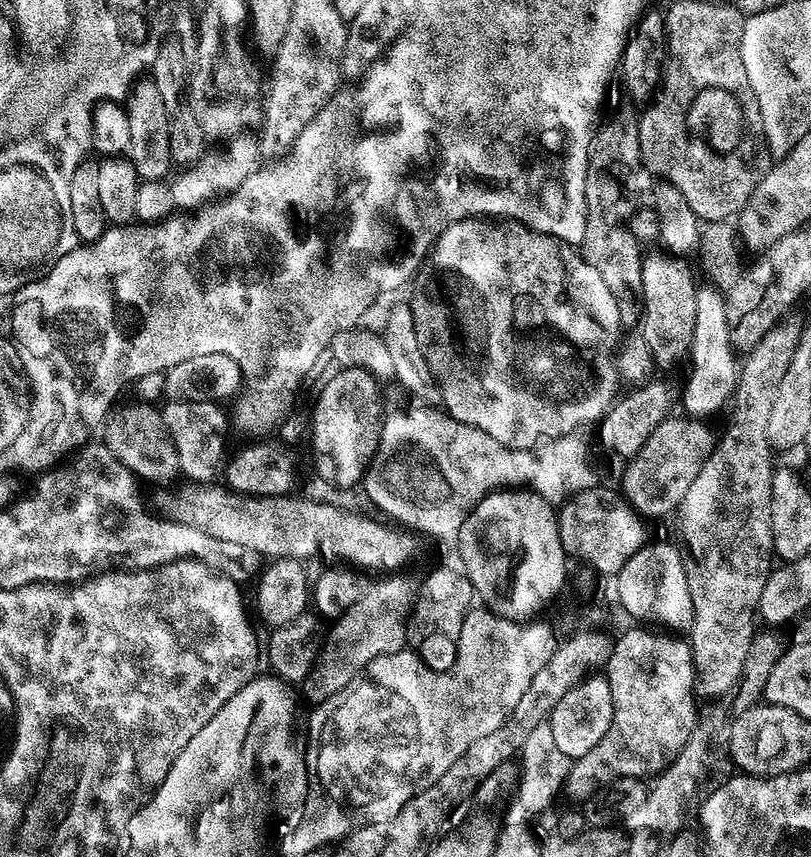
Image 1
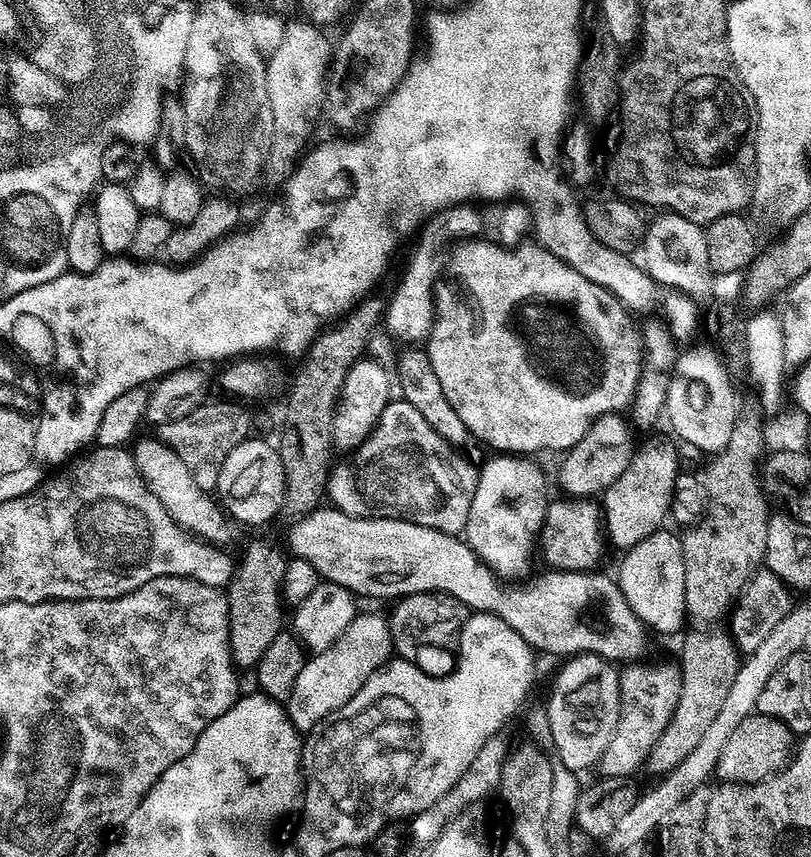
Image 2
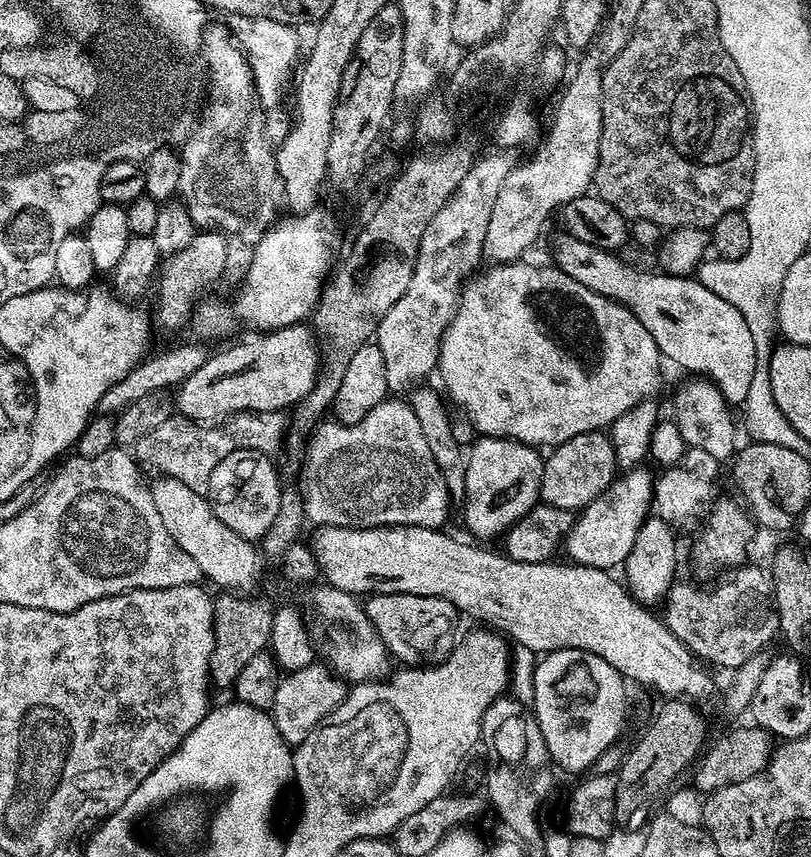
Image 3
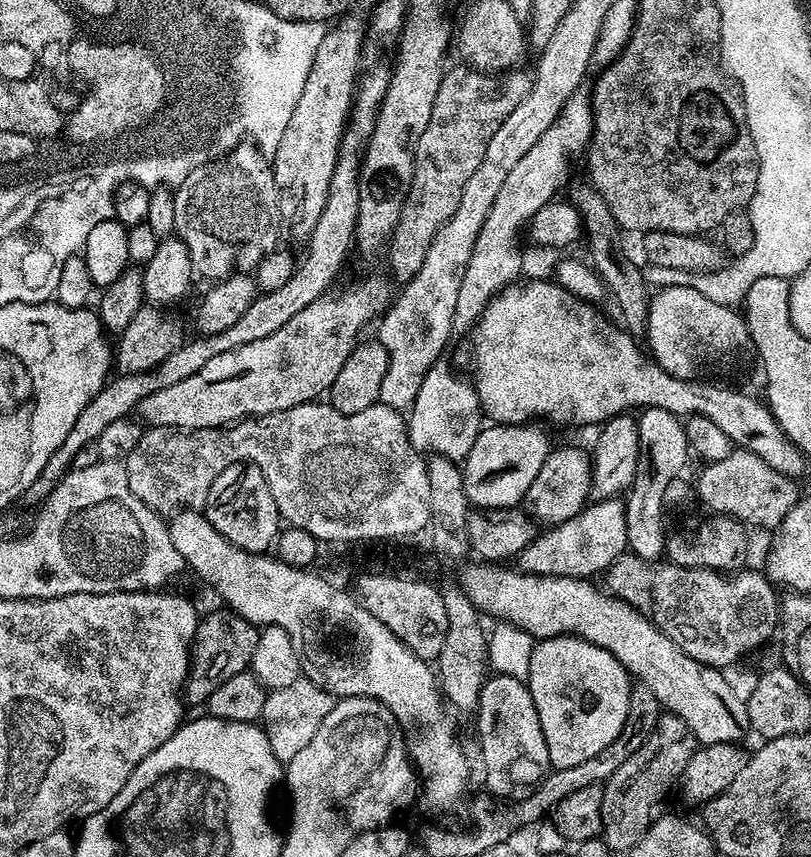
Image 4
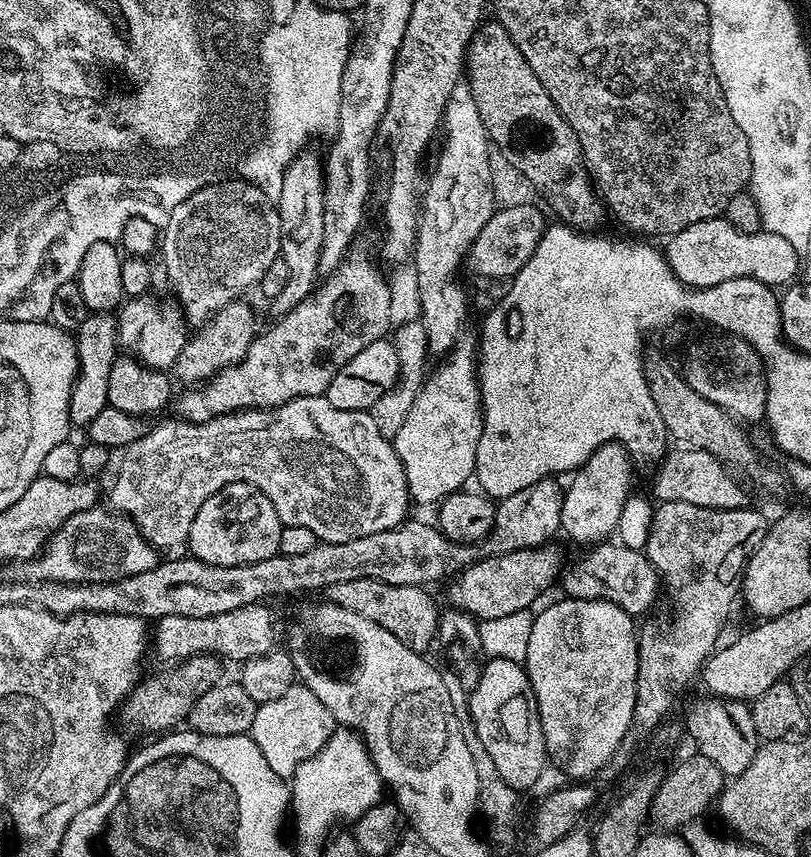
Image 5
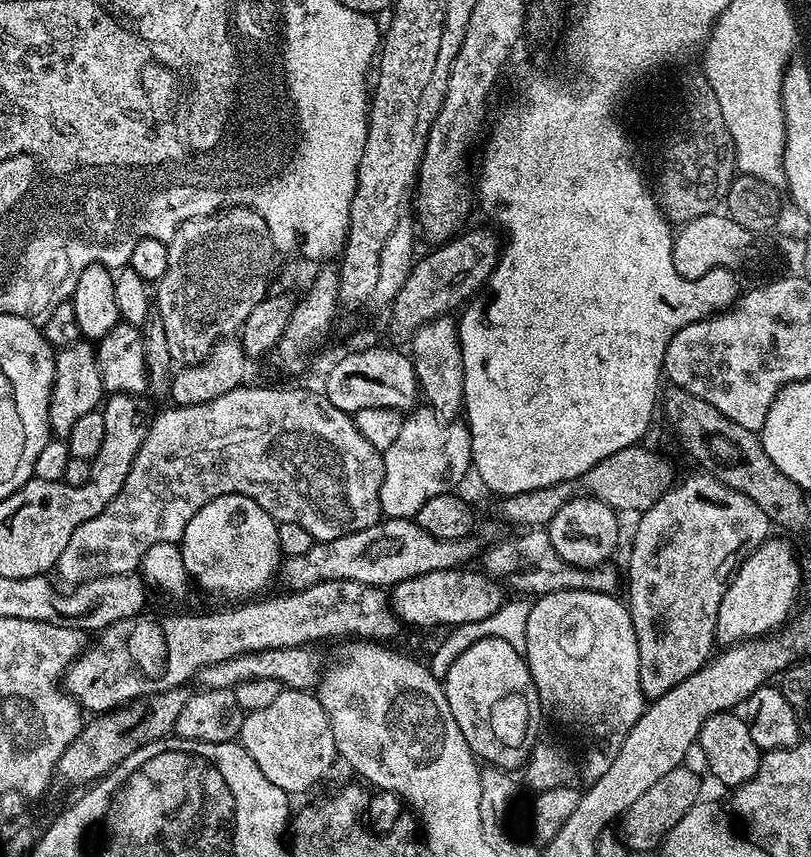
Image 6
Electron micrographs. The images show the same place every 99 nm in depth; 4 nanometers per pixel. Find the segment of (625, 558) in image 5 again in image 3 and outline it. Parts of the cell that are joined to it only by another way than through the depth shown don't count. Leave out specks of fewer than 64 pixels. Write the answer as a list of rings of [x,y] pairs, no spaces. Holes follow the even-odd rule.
[[[751,564],[741,565],[724,579],[717,588],[699,588],[692,580],[677,579],[669,587],[667,595],[662,600],[662,619],[664,625],[672,631],[674,638],[681,640],[691,650],[693,657],[716,664],[717,669],[735,670],[757,654],[771,642],[777,639],[778,624],[776,619],[776,605],[769,573]]]

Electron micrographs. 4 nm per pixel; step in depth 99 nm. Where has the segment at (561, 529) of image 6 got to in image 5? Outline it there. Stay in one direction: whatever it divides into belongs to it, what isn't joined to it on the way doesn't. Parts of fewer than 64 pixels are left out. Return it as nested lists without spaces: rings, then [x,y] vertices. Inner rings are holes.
[[[611,442],[597,446],[594,454],[590,454],[586,463],[577,468],[569,479],[573,480],[566,484],[564,501],[560,507],[563,535],[568,535],[580,544],[588,544],[584,546],[595,546],[607,541],[615,533],[623,503],[633,491],[632,467],[634,461],[623,444]]]

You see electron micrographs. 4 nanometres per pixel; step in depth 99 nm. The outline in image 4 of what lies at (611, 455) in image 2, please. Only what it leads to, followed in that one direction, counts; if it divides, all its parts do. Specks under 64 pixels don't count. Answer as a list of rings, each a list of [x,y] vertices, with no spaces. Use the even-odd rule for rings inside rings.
[[[553,447],[546,462],[542,462],[542,470],[538,470],[538,478],[530,482],[530,490],[526,490],[522,501],[523,507],[541,525],[555,526],[566,522],[578,515],[589,503],[593,475],[592,458],[587,451]]]

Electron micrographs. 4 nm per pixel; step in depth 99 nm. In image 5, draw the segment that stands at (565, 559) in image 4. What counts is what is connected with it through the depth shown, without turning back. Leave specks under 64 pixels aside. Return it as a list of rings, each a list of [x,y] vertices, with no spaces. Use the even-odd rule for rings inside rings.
[[[553,546],[514,550],[501,556],[486,556],[469,564],[455,577],[448,588],[451,607],[475,617],[477,621],[506,618],[515,612],[531,609],[532,603],[551,586],[559,581],[566,560]]]

